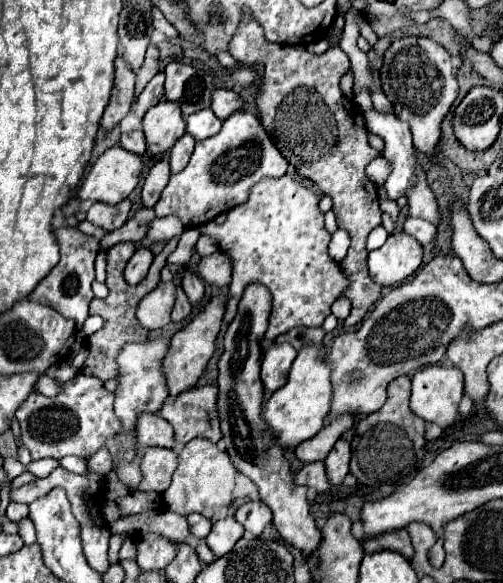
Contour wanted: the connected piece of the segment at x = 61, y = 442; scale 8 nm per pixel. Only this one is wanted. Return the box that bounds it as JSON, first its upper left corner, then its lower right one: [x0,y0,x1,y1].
[16,374,142,490]

